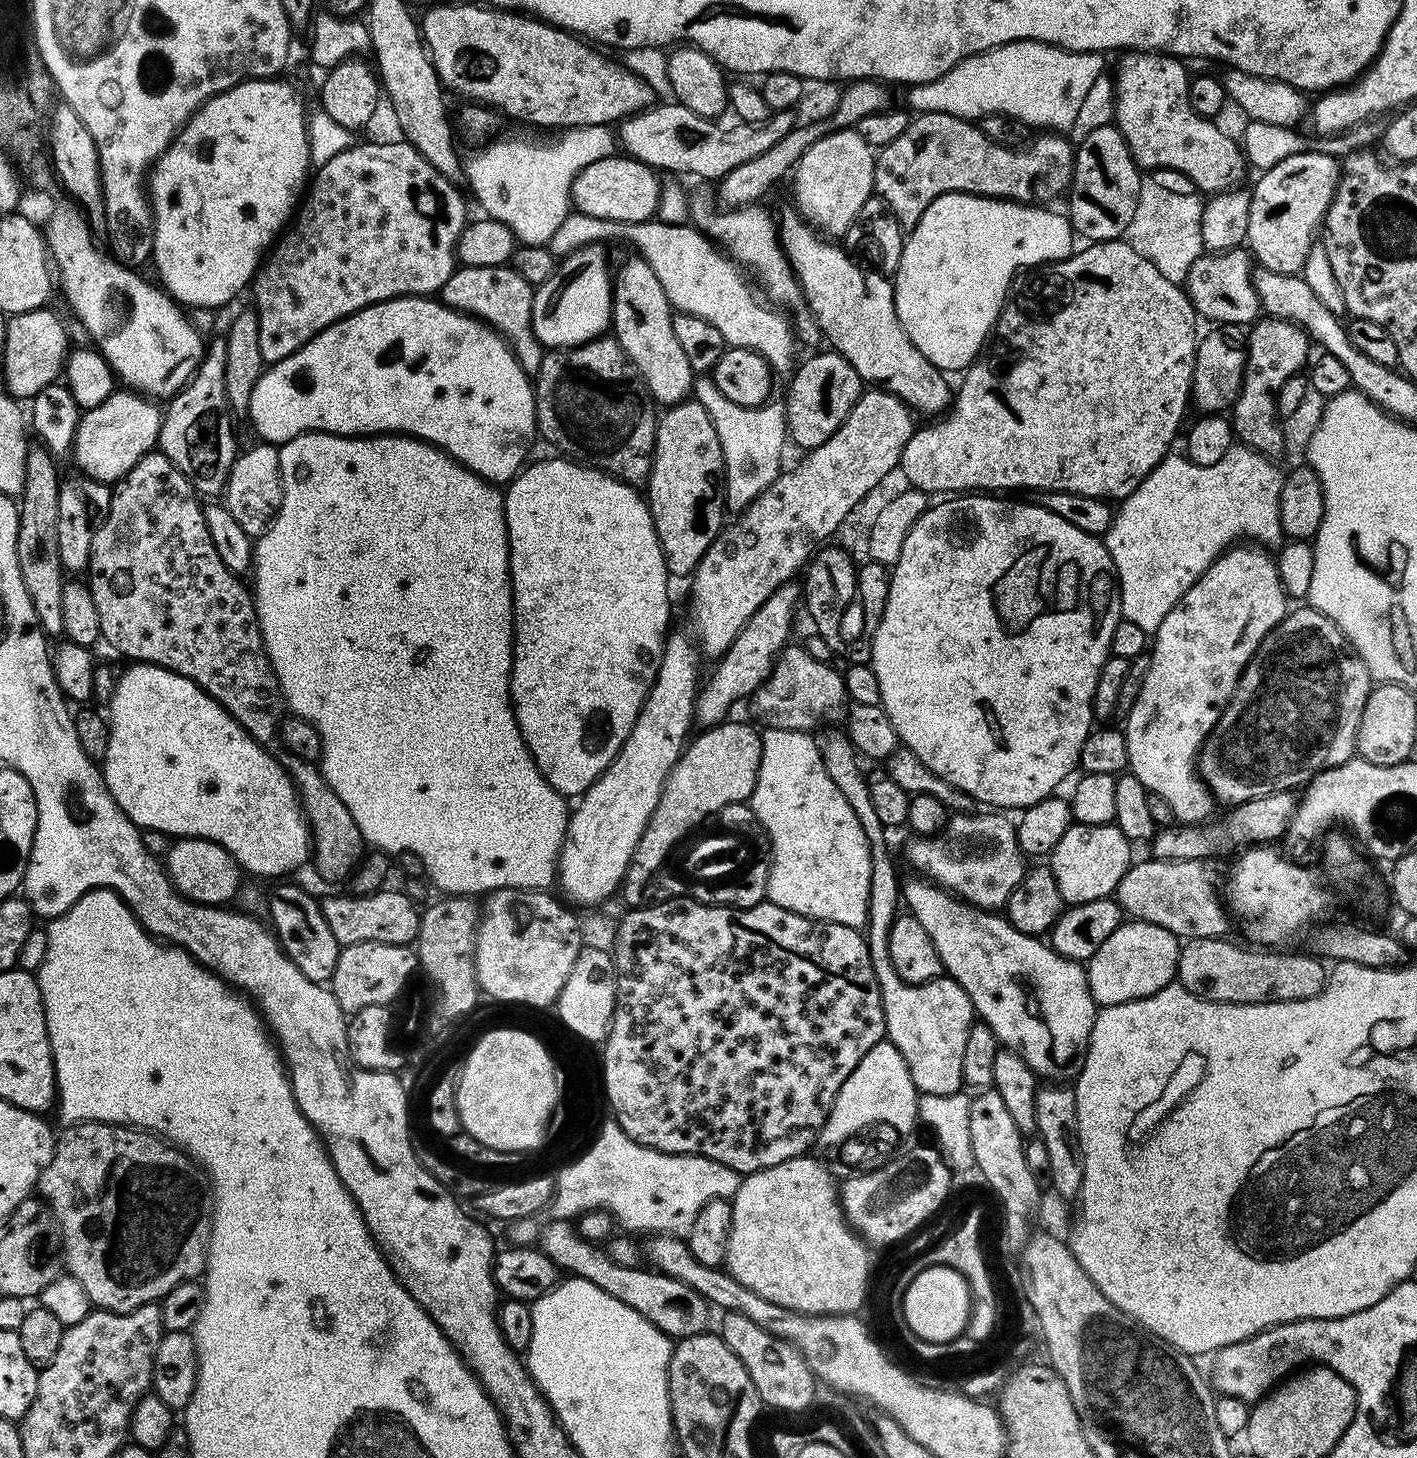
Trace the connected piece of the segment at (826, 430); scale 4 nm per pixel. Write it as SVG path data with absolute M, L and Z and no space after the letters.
M827 351L810 357L800 369L797 367L791 373L792 385L788 388L788 397L782 400L784 420L788 424L787 435L801 450L822 446L826 438L844 425L850 410L854 410L862 395L862 381L854 366L850 366L842 354Z

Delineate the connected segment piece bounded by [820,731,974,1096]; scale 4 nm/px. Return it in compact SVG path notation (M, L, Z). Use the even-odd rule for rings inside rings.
M843 731L832 732L828 736L828 741L820 744L822 762L826 766L826 774L830 774L834 786L842 790L842 796L849 802L854 814L862 825L863 833L866 834L870 854L872 855L872 873L870 874L870 898L868 899L868 923L866 925L866 939L870 950L870 962L874 966L874 978L878 982L878 990L882 998L882 1010L884 1011L884 1030L887 1039L906 1058L910 1078L914 1082L917 1093L926 1095L954 1095L964 1088L962 1078L962 1049L966 1047L966 1034L970 1034L974 1023L974 1013L972 1010L972 1000L958 986L958 982L951 978L944 978L939 981L940 996L928 996L932 992L933 985L927 984L907 984L903 978L894 970L892 959L888 951L890 950L890 930L898 915L898 909L902 904L902 876L896 873L896 864L892 861L892 848L890 846L889 831L878 819L878 814L874 811L874 806L870 803L868 790L868 778L865 769L860 769L862 765L861 757L852 745L852 739Z

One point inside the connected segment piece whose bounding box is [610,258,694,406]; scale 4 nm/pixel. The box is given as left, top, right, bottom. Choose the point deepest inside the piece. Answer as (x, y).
(642, 316)

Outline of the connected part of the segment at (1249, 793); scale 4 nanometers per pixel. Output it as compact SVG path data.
M1300 607L1304 608L1289 611L1284 620L1266 634L1240 676L1226 710L1200 748L1200 779L1219 803L1221 800L1228 804L1224 806L1299 789L1319 772L1353 759L1356 752L1362 710L1366 710L1366 698L1372 693L1374 681L1366 662L1353 650L1339 626L1317 608Z

